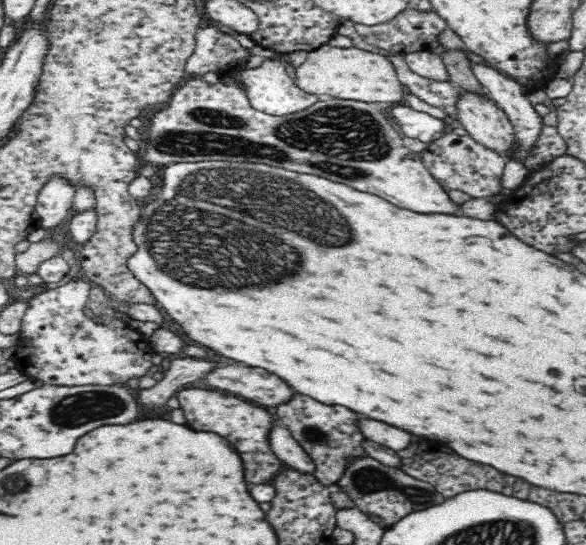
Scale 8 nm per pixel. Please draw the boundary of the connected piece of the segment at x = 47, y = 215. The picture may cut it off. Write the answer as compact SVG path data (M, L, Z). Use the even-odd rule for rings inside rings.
M53 174L37 196L35 212L38 215L38 226L53 229L61 225L73 207L75 192L75 188L67 182L67 179L59 174Z

